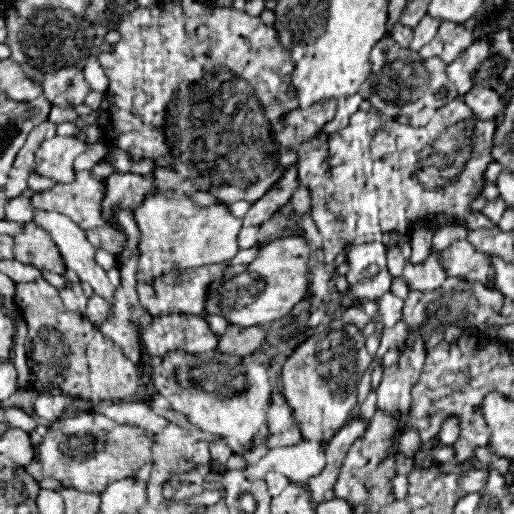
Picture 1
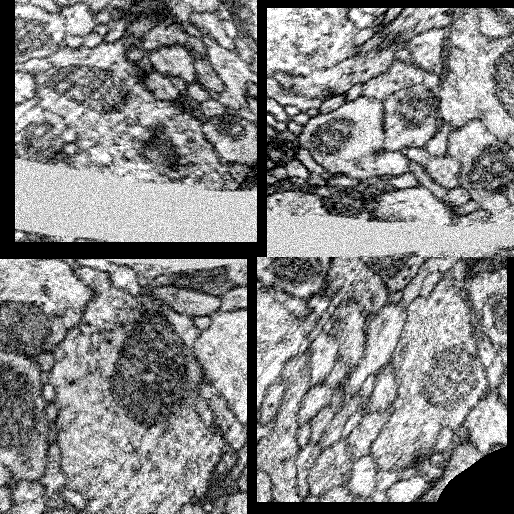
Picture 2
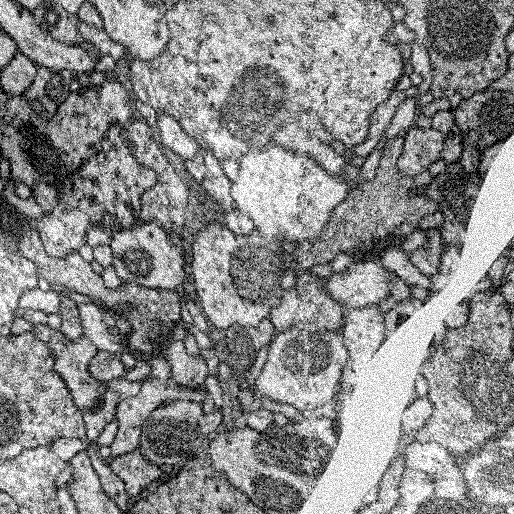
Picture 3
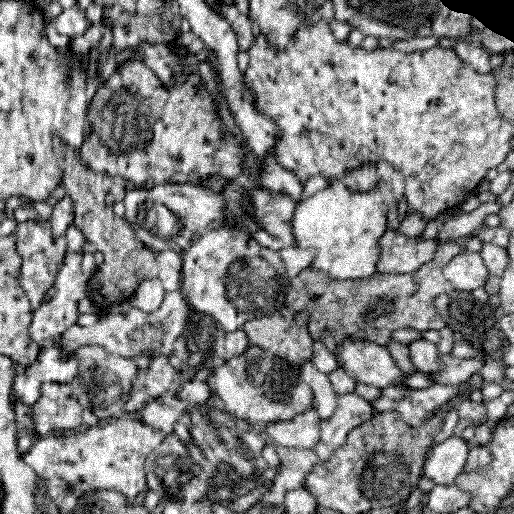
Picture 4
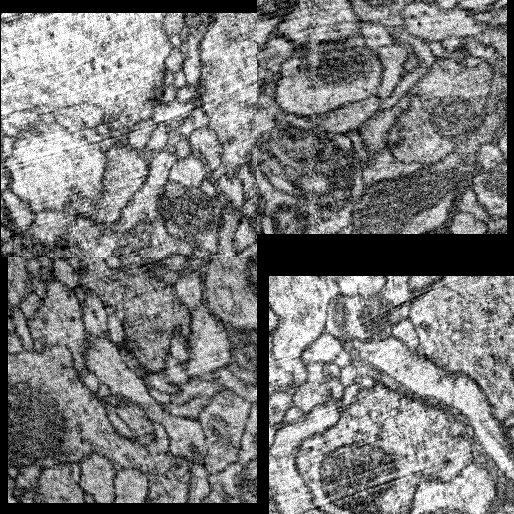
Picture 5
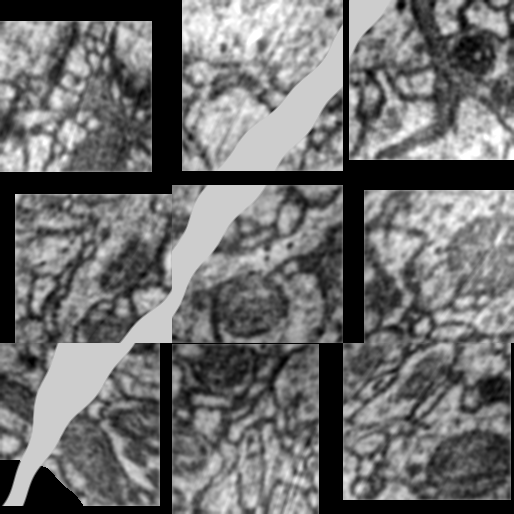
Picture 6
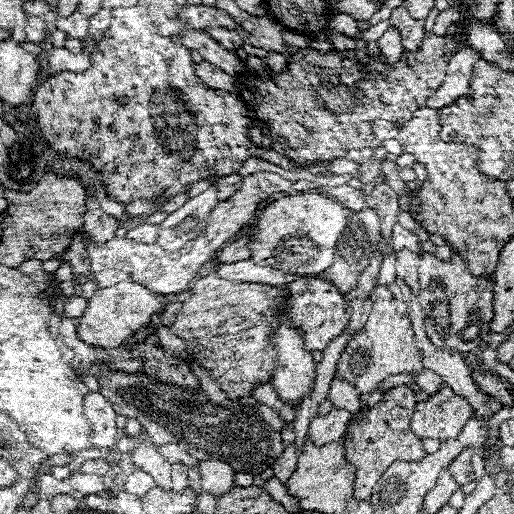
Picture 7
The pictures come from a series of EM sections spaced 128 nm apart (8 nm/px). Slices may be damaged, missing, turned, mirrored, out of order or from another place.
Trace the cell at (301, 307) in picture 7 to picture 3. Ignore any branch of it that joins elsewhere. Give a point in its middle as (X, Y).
(306, 306)

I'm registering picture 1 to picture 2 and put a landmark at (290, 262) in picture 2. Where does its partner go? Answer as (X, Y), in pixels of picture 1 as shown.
(241, 281)

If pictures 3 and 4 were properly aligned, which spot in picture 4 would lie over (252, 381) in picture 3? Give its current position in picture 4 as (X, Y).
(201, 370)

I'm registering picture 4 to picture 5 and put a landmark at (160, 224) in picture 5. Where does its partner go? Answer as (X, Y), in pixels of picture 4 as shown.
(420, 300)

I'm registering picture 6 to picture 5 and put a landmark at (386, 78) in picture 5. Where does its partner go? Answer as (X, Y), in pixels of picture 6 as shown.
(77, 337)

